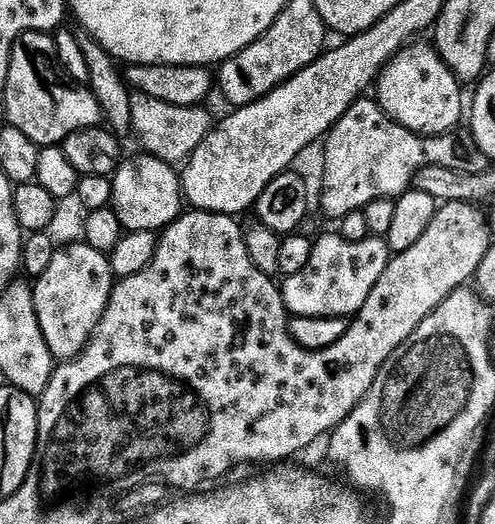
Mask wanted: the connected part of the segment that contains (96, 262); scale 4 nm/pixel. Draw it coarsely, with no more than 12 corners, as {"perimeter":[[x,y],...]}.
{"perimeter":[[60,246],[33,283],[56,360],[73,359],[109,305],[110,258]]}

